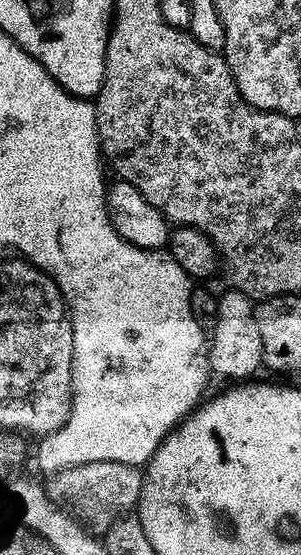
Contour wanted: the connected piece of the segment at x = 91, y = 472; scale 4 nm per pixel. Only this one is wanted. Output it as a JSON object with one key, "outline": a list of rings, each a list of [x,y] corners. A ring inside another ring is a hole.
{"outline":[[[87,462],[86,464],[76,464],[70,468],[63,468],[52,477],[53,488],[51,496],[60,507],[64,508],[70,516],[74,516],[77,521],[84,524],[90,532],[94,534],[104,533],[106,528],[110,528],[126,510],[132,509],[136,505],[137,499],[141,497],[141,481],[143,472],[140,467],[124,464],[123,462]]]}

